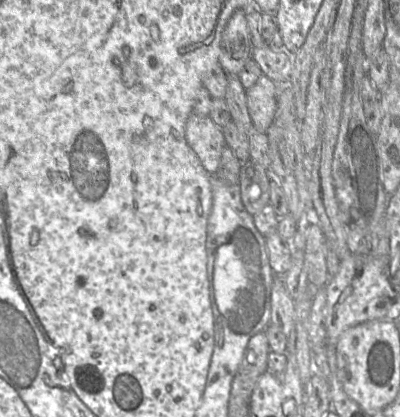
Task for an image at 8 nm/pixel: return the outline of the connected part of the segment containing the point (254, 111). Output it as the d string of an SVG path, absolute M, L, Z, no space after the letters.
M262 74L250 88L246 89L246 99L254 128L260 132L267 132L277 110L278 85Z

